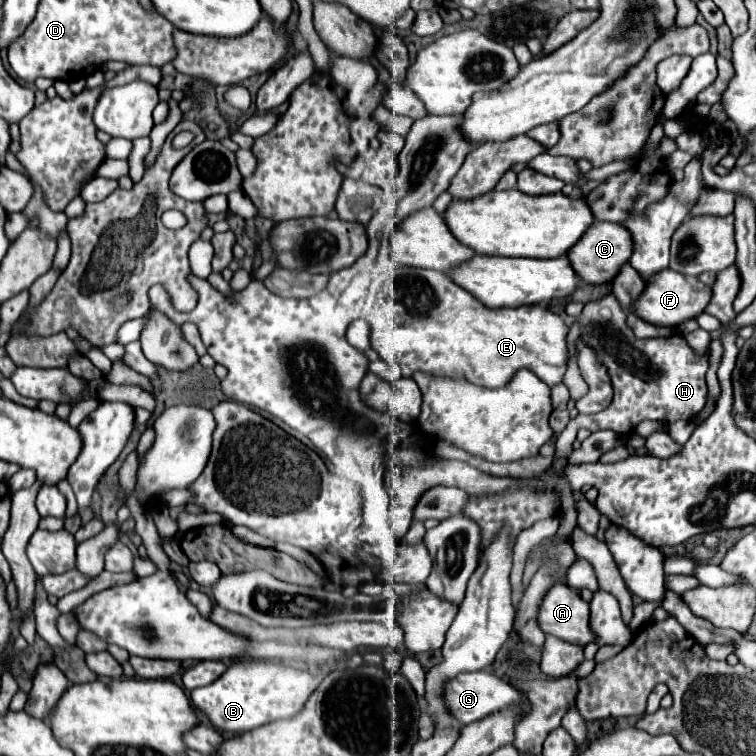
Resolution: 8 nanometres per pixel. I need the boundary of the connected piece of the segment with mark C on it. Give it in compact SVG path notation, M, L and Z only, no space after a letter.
M595 220L593 226L585 230L585 236L581 236L579 242L567 250L567 258L569 258L571 268L575 270L577 276L581 276L583 282L605 284L605 282L611 282L613 276L619 272L621 264L629 260L631 250L633 250L633 242L629 240L629 232L621 228L621 224Z

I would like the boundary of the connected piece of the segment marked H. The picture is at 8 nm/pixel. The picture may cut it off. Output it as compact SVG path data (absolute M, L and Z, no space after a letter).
M613 294L585 304L583 314L579 316L583 344L593 346L609 368L615 396L605 410L589 416L579 414L567 424L557 436L557 454L563 458L573 452L571 444L575 442L579 428L587 428L589 432L613 430L617 434L629 434L641 420L657 420L665 424L693 420L707 402L705 374L709 370L709 354L697 354L681 334L647 340L635 338L625 324L625 318L627 316Z

